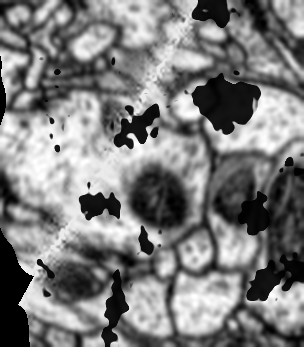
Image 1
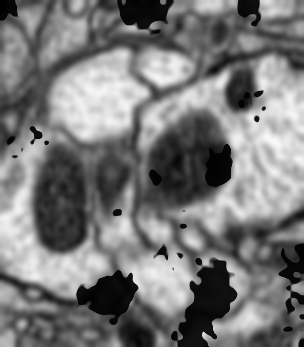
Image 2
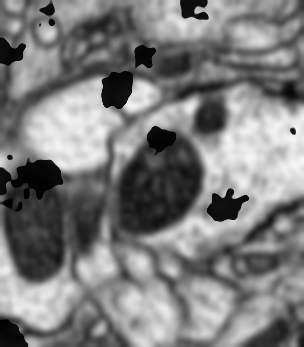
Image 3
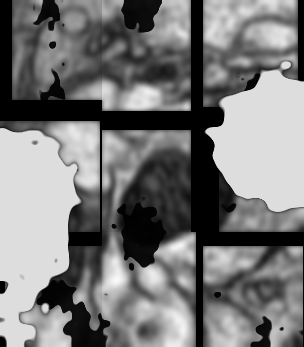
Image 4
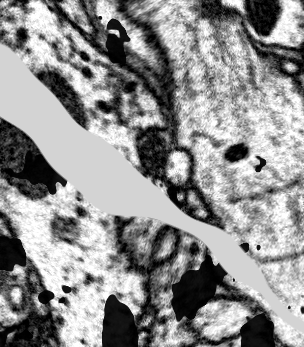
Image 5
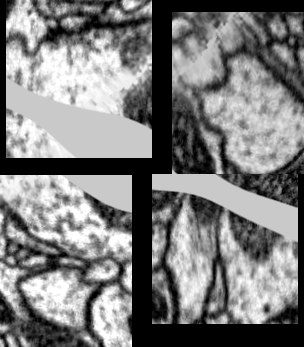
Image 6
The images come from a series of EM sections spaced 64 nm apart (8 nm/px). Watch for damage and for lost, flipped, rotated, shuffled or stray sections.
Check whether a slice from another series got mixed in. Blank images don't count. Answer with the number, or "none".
5

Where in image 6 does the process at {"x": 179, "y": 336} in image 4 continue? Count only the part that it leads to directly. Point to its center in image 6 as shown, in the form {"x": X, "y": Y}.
{"x": 127, "y": 326}

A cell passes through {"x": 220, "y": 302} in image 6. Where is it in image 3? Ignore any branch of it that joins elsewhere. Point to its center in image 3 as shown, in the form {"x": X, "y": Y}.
{"x": 86, "y": 315}

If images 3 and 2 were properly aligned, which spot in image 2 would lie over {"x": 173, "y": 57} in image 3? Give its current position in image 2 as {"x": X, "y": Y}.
{"x": 209, "y": 28}

